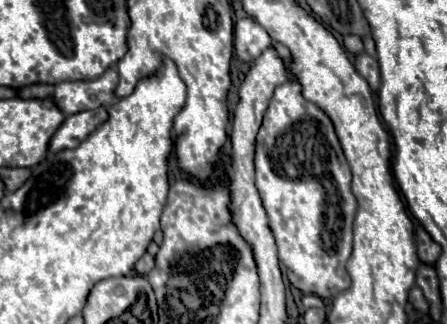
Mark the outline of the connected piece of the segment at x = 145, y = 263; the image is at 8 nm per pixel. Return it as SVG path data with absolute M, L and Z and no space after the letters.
M144 253L144 255L136 261L134 271L136 271L138 275L146 275L146 273L150 273L150 271L152 271L152 267L154 267L154 257L152 257L152 255L148 255L148 253Z

